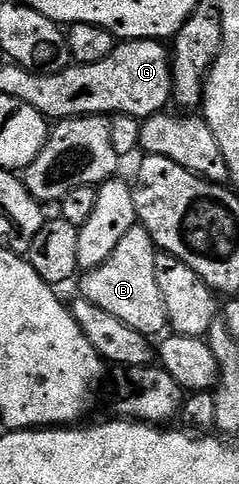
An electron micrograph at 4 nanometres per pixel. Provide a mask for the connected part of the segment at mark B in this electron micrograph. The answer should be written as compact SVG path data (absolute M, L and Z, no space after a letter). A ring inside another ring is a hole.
M142 225L129 229L110 257L100 267L82 276L82 298L97 305L97 309L105 309L105 313L117 317L117 321L125 321L125 325L129 325L129 329L137 329L137 333L148 337L162 336L169 324L163 294L161 289L157 289L157 272L153 269L156 254L155 242Z

